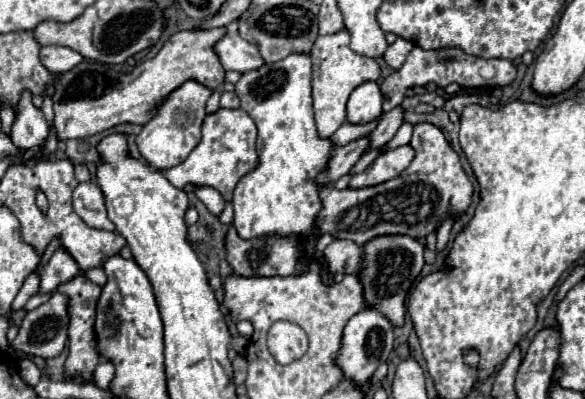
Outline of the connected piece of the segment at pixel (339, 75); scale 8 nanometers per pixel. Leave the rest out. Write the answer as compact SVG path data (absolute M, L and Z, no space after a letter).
M346 30L332 36L318 36L312 46L314 78L312 78L312 96L314 96L314 116L320 138L330 138L346 122L346 102L352 90L368 80L378 80L380 66L374 58L360 56L350 50L350 36Z

